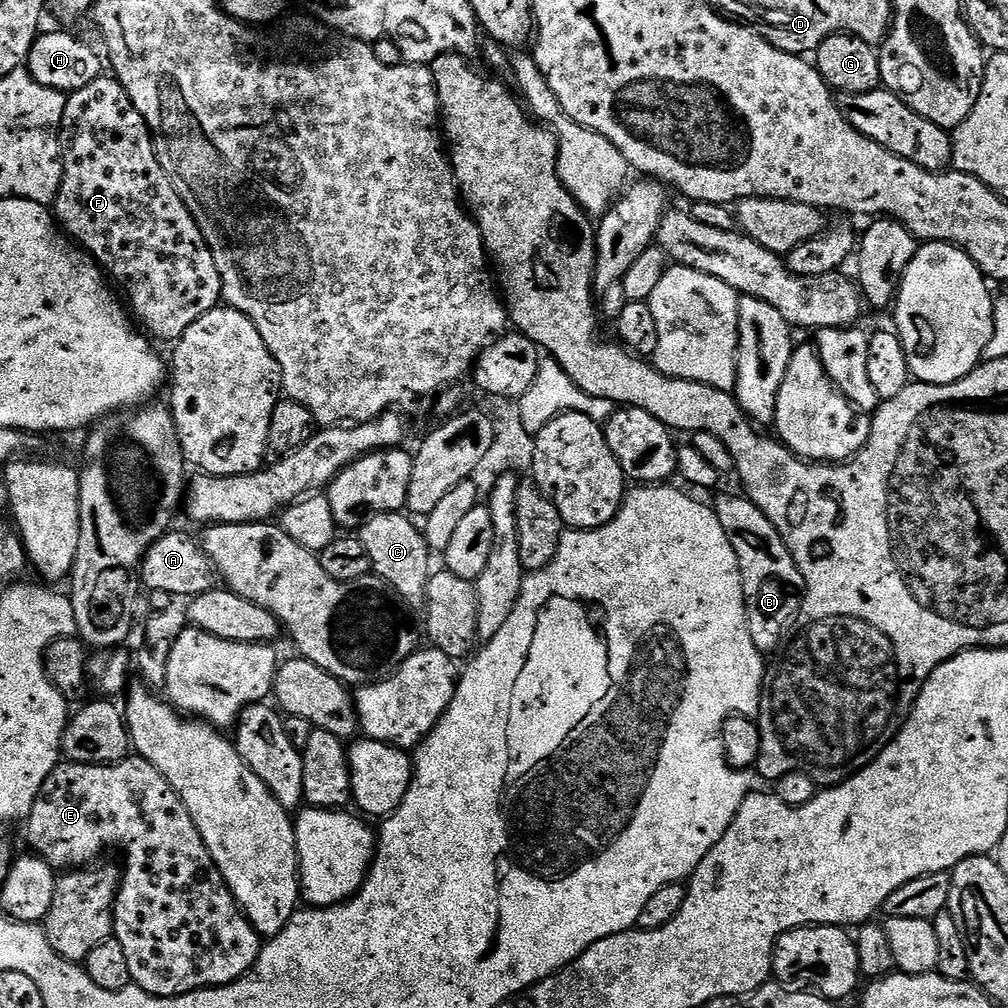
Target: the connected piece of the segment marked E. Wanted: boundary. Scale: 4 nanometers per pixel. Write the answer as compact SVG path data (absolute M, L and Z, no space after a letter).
M129 754L117 764L73 764L61 762L46 778L42 790L32 807L32 813L26 818L28 824L28 840L32 843L31 851L40 856L47 864L57 870L75 870L99 861L100 856L107 848L121 848L124 851L122 859L122 875L120 877L120 890L116 894L116 906L112 909L112 930L114 939L122 942L122 951L126 954L126 963L130 965L130 978L137 988L146 990L151 996L181 996L187 992L196 992L199 988L223 988L226 984L233 984L241 980L254 965L262 947L262 938L254 930L244 912L236 904L234 894L226 886L214 858L210 858L210 850L202 842L202 834L194 826L186 806L178 798L178 794L166 782L163 774L153 764L143 760L141 756Z

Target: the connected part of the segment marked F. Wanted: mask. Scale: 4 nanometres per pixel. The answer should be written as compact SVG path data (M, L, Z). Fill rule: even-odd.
M101 74L97 80L90 82L90 86L82 86L82 90L71 93L70 98L66 102L66 110L62 114L62 122L60 123L60 161L64 164L64 173L62 174L62 182L60 183L60 189L56 195L54 205L54 216L58 221L59 227L79 247L83 248L113 281L116 279L120 283L121 289L119 288L119 291L121 293L124 291L128 295L129 301L127 300L127 303L130 305L131 315L139 321L143 331L149 337L155 338L157 341L160 339L175 342L179 340L182 334L186 334L186 330L190 330L190 326L194 326L194 322L198 322L198 318L202 318L202 314L206 314L218 307L222 300L220 295L222 278L218 274L218 266L214 262L214 254L210 250L210 246L206 242L198 222L194 222L194 218L188 213L188 207L182 202L178 190L174 190L166 170L162 170L162 166L156 157L152 131L146 126L142 114L138 114L134 102L130 102L130 94L126 94L126 90L120 85L119 80L111 75Z

